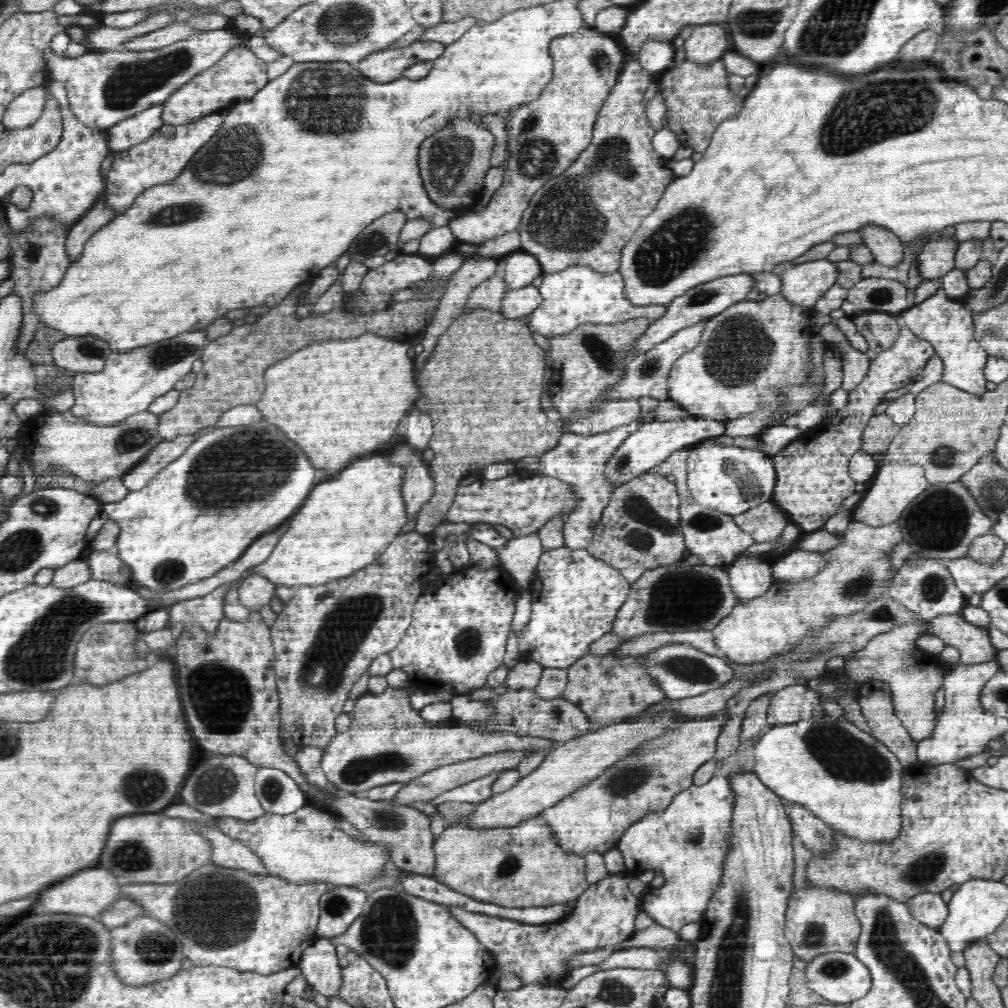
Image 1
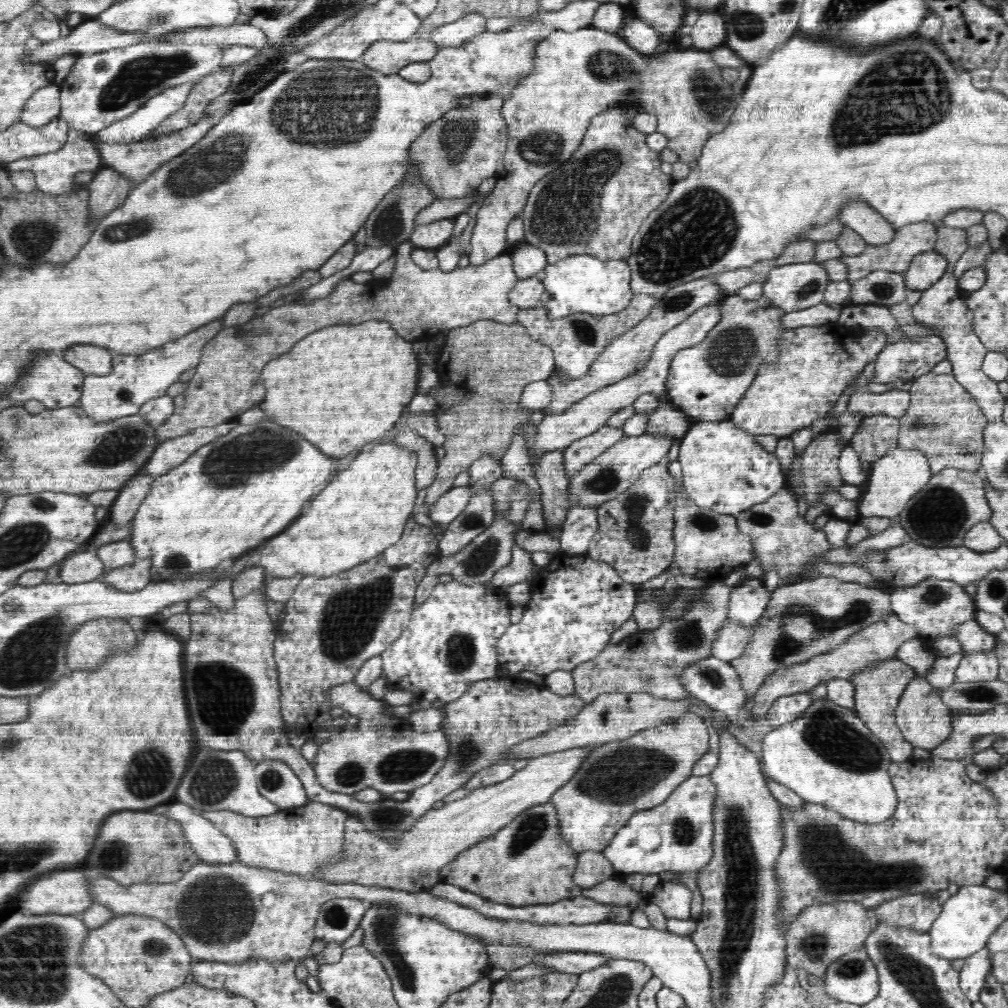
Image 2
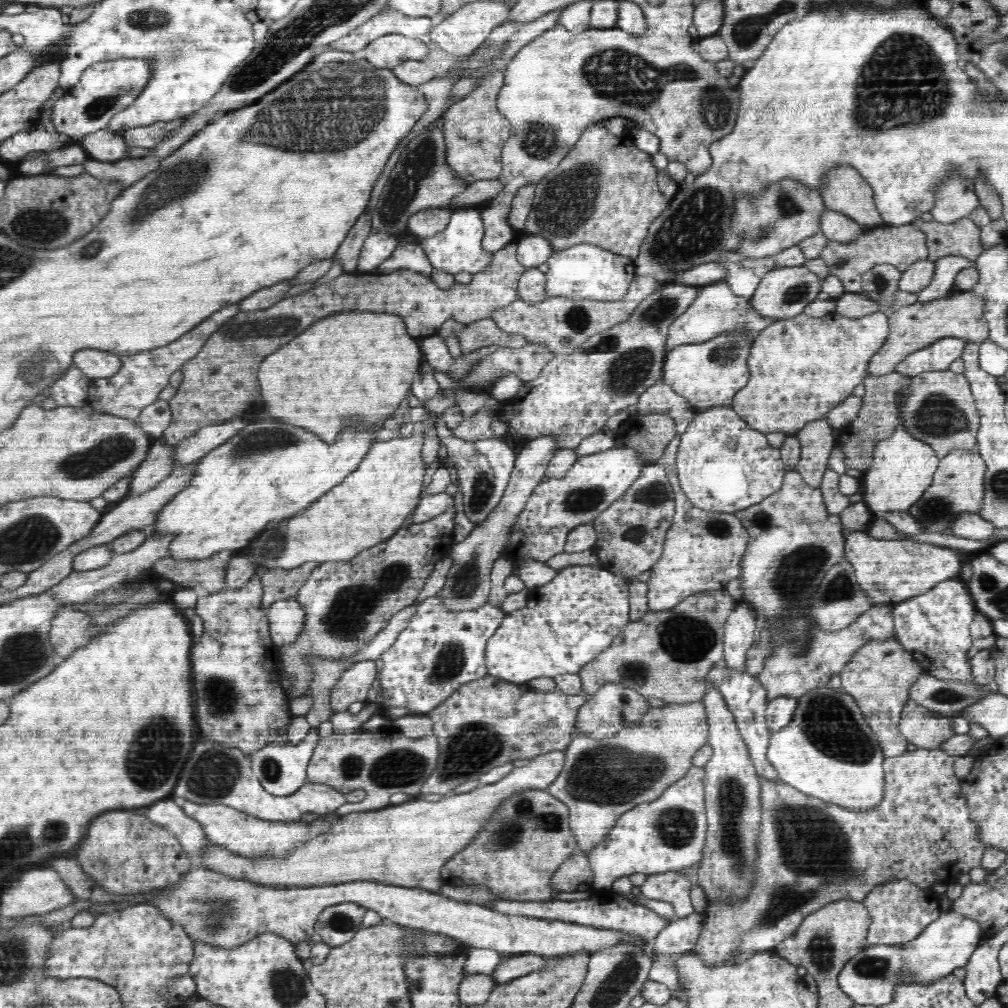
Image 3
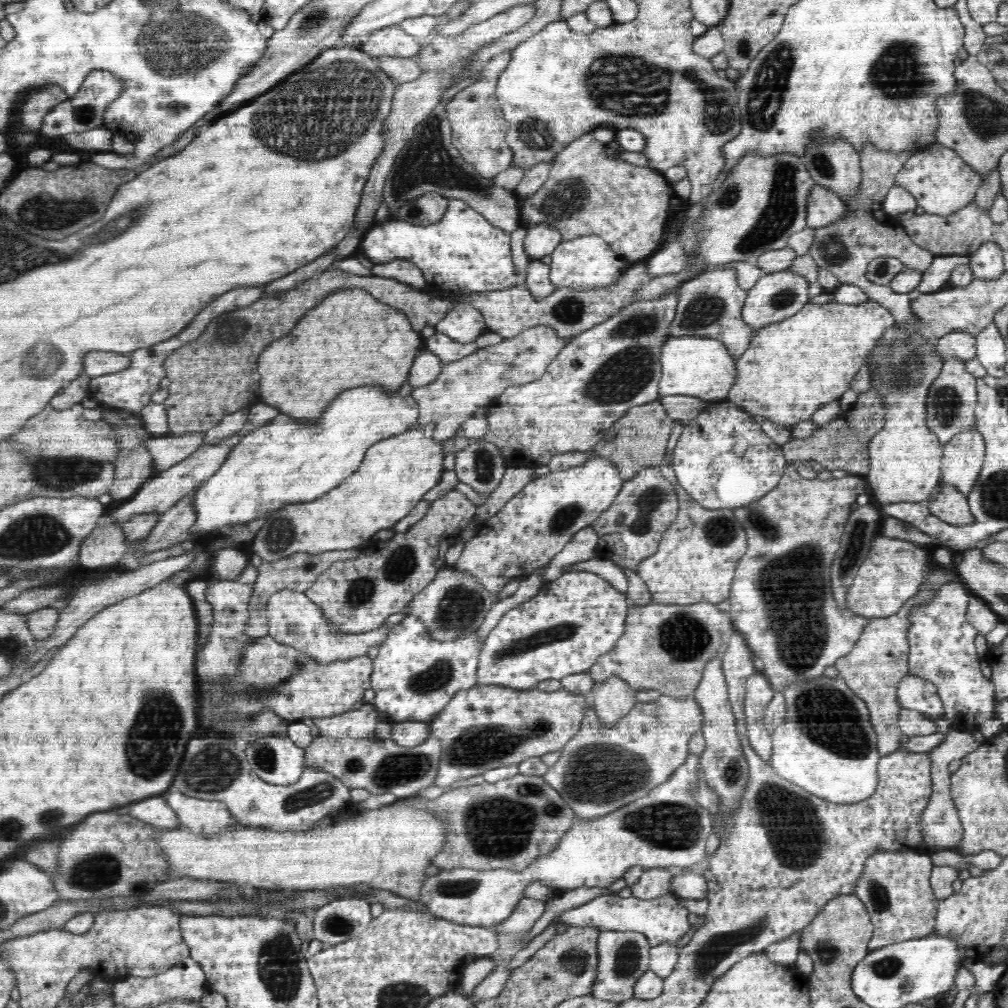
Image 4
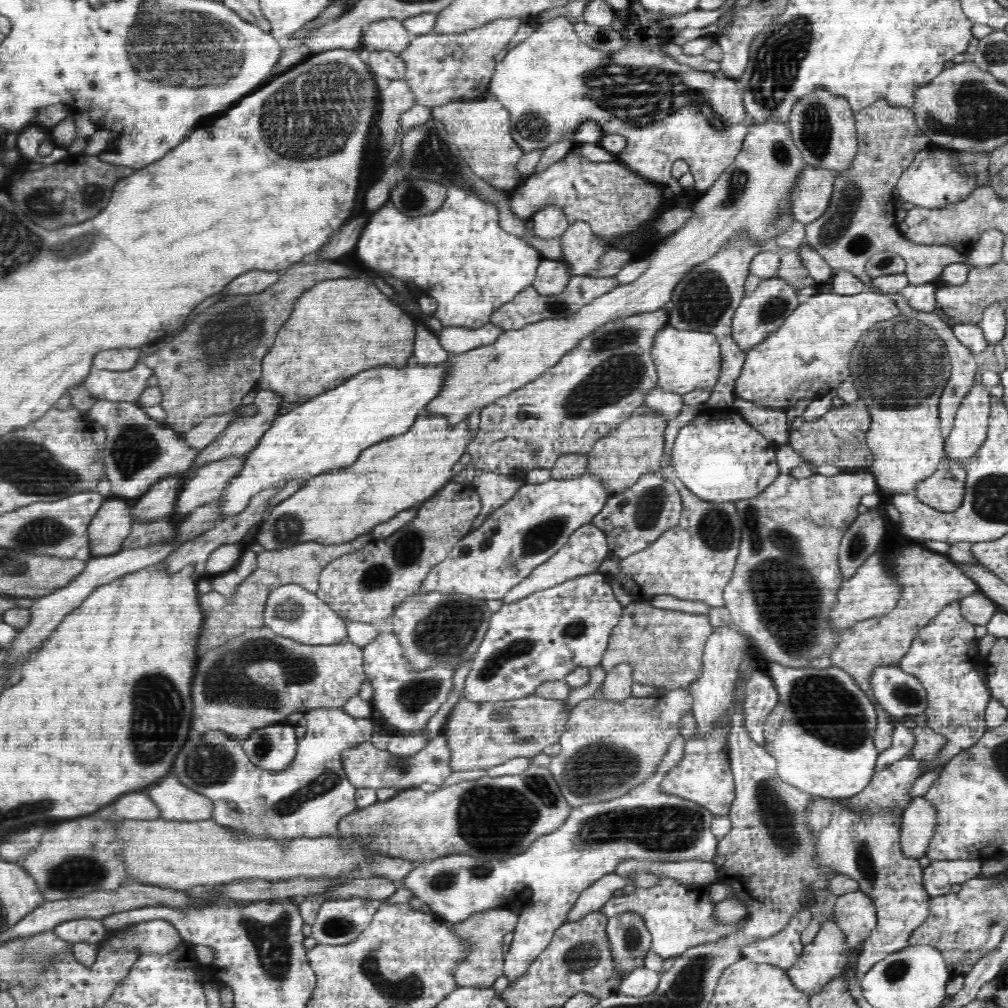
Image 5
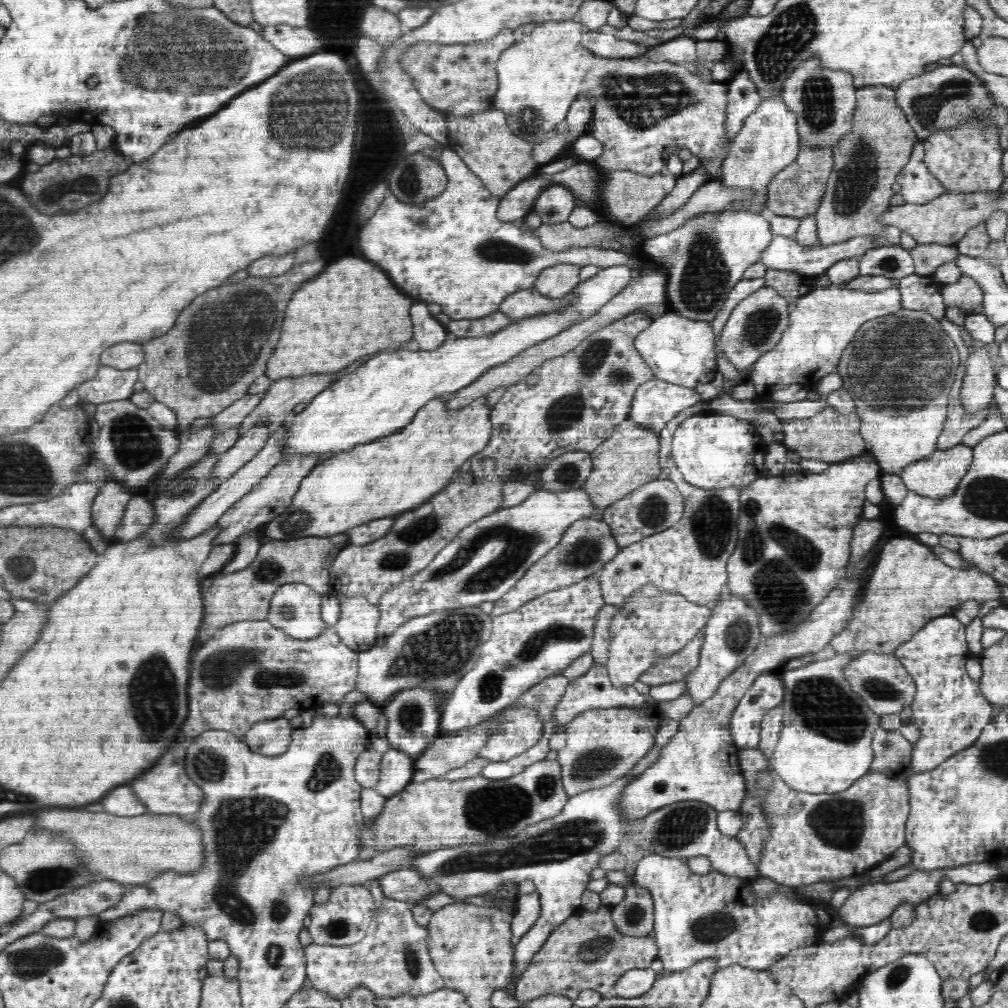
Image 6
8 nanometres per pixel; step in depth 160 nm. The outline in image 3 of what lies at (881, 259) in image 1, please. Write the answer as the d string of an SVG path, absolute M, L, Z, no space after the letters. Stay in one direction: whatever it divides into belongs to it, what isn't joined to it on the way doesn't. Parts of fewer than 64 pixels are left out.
M840 164L824 174L824 186L820 190L825 208L848 215L861 225L864 232L884 228L882 215L878 212L873 197L873 188L860 176L860 173L847 164Z

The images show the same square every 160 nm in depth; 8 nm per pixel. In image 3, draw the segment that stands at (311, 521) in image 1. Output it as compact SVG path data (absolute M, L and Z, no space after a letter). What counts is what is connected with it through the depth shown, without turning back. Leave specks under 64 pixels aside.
M421 430L406 437L396 435L388 441L374 441L346 480L300 514L268 526L266 536L256 546L254 542L249 545L251 561L268 568L261 576L262 608L267 609L276 600L295 597L319 564L350 560L367 548L384 544L402 528L421 499L422 477L428 468L422 456L423 442Z

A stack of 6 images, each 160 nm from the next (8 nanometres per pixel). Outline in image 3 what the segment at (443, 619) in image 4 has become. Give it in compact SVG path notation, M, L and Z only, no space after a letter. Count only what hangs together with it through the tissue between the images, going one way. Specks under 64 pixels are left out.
M540 435L528 441L527 445L517 453L510 480L500 503L488 514L488 518L482 524L476 525L465 539L453 545L449 554L453 560L452 566L446 576L444 588L438 592L448 609L472 610L489 602L493 564L502 557L504 546L510 540L510 530L518 520L518 514L525 510L528 498L544 478L548 462L556 451L558 447L552 435Z

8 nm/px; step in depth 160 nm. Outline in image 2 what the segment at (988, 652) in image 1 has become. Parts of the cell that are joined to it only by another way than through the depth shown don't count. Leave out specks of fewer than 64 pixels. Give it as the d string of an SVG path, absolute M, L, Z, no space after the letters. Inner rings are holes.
M896 615L886 616L884 620L880 620L876 624L868 626L868 628L862 628L854 636L848 636L848 640L844 644L840 644L838 648L834 648L830 652L821 653L820 656L812 656L810 660L794 664L790 668L776 670L772 676L768 676L764 680L758 692L754 694L751 701L753 705L751 709L752 717L764 718L764 715L772 707L772 703L781 696L811 693L816 685L826 684L830 679L843 678L850 680L854 674L860 674L864 668L870 668L878 662L894 660L898 648L906 640L912 640L912 638L917 638L916 629L908 623L900 621ZM975 618L956 625L953 637L961 644L961 652L964 655L980 650L994 651L998 642L995 635L984 630ZM918 676L907 684L895 715L896 725L904 735L904 739L914 747L934 749L943 744L944 740L948 740L948 736L952 736L952 714L924 676Z

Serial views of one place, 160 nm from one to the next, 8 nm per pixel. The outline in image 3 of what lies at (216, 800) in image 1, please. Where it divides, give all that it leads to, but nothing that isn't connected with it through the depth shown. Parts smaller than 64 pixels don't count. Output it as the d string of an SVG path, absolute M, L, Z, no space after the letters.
M203 739L196 741L194 754L186 762L182 776L176 784L173 795L184 797L196 804L223 804L265 821L292 822L300 819L304 812L327 814L336 812L348 803L346 794L326 784L306 782L301 790L292 796L274 796L262 788L251 767L251 758L238 748Z

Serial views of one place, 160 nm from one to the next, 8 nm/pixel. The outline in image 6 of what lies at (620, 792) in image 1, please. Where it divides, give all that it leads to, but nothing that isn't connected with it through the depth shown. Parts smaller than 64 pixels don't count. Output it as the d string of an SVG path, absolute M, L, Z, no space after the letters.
M648 705L642 708L610 708L596 709L580 714L566 725L566 747L558 752L561 778L567 795L573 796L585 790L605 788L624 776L627 776L636 766L638 760L648 755L654 747L655 737L661 726L664 714L657 706Z

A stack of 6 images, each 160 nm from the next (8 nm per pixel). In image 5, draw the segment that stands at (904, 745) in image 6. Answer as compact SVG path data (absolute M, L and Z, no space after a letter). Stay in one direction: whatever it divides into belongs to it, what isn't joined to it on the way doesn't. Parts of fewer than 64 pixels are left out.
M920 544L897 545L888 556L888 566L900 583L898 604L882 616L857 622L854 626L842 631L838 646L829 654L833 666L847 672L875 705L878 724L873 742L879 754L892 746L895 719L874 699L874 691L870 685L874 668L898 665L911 647L920 628L928 624L947 604L959 601L964 596L979 590L976 581L972 580L970 575L964 574L946 554L936 553Z

